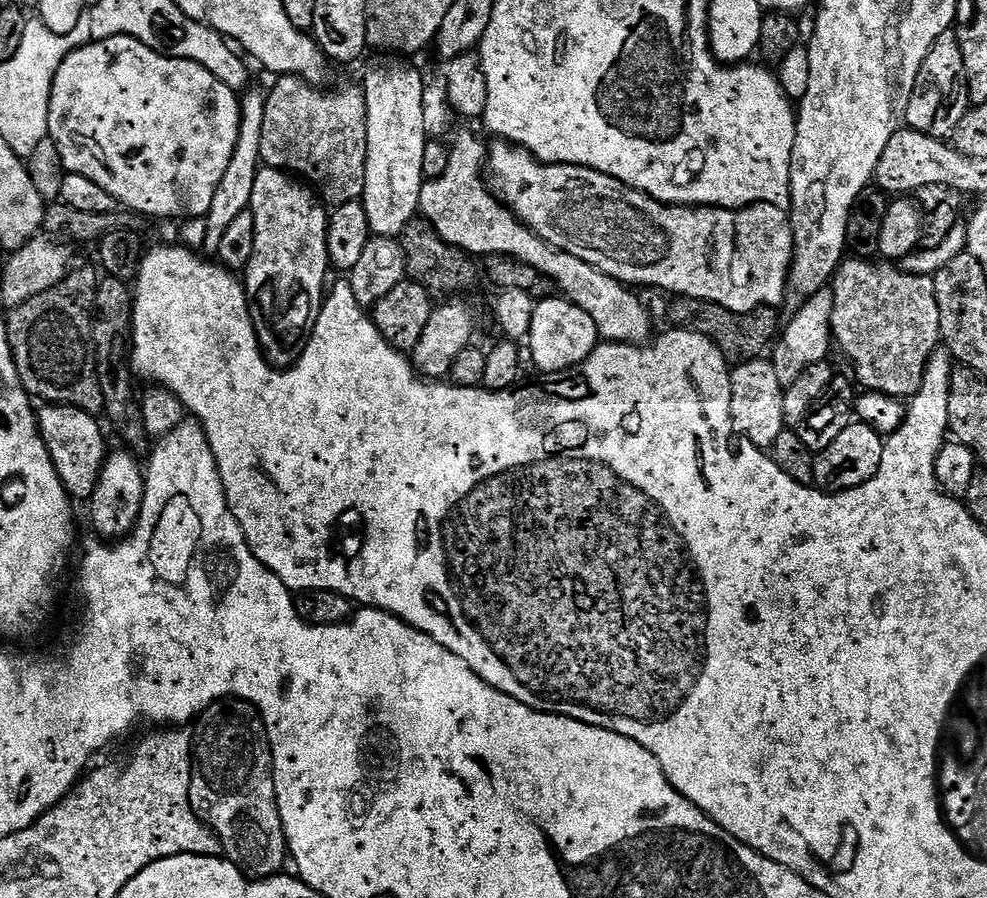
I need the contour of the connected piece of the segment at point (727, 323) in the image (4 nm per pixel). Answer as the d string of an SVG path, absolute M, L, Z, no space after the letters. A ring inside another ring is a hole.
M676 298L671 302L672 309L669 310L668 316L673 320L671 322L673 325L691 326L704 336L709 336L720 347L724 359L736 366L763 357L773 347L782 328L779 311L776 308L756 308L753 312L731 312L705 300Z

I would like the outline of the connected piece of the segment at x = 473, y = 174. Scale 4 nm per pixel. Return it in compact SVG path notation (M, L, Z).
M460 140L456 145L453 143L450 148L450 166L446 166L446 174L439 176L437 180L425 183L423 190L420 191L420 212L432 223L429 225L442 237L444 243L451 244L452 247L460 249L461 252L467 252L473 257L477 256L476 258L512 256L515 260L534 266L534 270L538 270L541 276L547 276L559 291L561 288L564 291L561 293L567 299L582 310L586 310L590 318L594 318L596 331L605 341L613 344L643 345L653 335L652 320L648 317L643 302L632 293L635 291L629 290L613 276L607 276L594 266L582 262L582 258L574 258L574 254L569 252L557 252L551 244L547 244L536 233L525 228L489 191L485 181L479 180L479 176L482 176L482 160L481 157L480 160L476 157L479 152L479 146L472 140Z

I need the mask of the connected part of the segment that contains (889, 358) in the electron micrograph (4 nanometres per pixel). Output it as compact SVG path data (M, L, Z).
M848 258L841 263L830 284L833 294L831 335L848 355L848 360L856 371L855 379L860 379L865 389L911 398L919 392L928 359L942 340L935 279L931 275L916 276L888 262L872 264L876 262L869 262L864 258L852 259L856 260Z

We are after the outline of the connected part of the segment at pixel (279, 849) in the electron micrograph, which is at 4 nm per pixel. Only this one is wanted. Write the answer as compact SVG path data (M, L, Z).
M243 702L233 703L231 706L224 706L219 709L220 713L209 722L204 728L204 733L198 736L198 743L194 748L195 771L198 775L195 777L195 809L197 815L203 820L209 829L214 833L217 840L220 841L221 849L226 853L227 859L231 860L245 876L249 878L267 878L270 876L279 876L285 871L284 863L289 863L288 839L284 833L286 822L280 816L280 807L276 805L276 791L274 790L274 778L272 777L272 747L268 744L268 733L266 731L265 721L261 720L256 709L250 704Z

